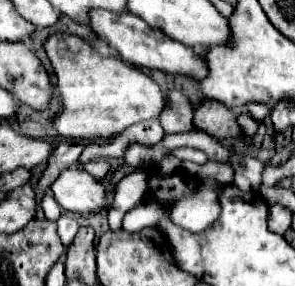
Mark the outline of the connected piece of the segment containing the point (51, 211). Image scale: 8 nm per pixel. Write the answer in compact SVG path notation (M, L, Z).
M52 193L44 195L44 199L42 199L40 207L42 207L42 211L44 211L46 219L58 219L58 217L60 217L60 205L58 205L58 203L56 203L56 199L52 197Z

